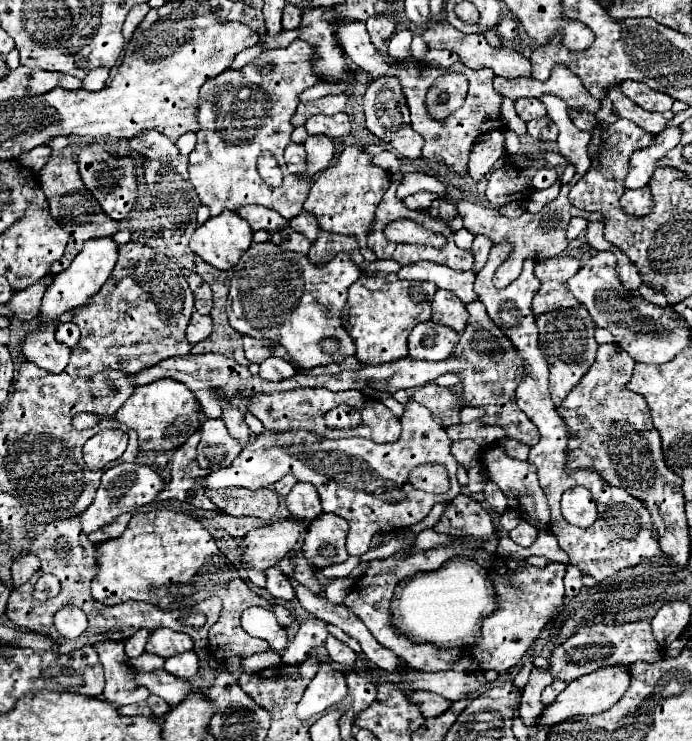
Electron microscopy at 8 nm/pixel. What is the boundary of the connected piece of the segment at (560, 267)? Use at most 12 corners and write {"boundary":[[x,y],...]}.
{"boundary":[[557,256],[535,262],[541,282],[531,308],[535,316],[577,306],[567,280],[579,260]]}

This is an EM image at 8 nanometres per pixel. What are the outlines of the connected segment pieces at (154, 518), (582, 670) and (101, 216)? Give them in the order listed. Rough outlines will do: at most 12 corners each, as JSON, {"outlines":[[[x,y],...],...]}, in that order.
{"outlines":[[[137,512],[97,544],[93,598],[185,610],[219,596],[209,630],[217,662],[269,650],[241,628],[261,606],[199,520]],[[649,622],[593,624],[553,652],[565,682],[665,656]],[[73,158],[41,170],[53,218],[69,232],[59,274],[91,238],[113,236],[111,220],[81,182]]]}

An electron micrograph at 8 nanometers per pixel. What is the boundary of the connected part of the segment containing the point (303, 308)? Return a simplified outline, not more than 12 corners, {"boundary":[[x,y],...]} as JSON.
{"boundary":[[273,242],[233,268],[229,324],[269,338],[305,370],[327,364],[347,290],[349,254],[313,266]]}

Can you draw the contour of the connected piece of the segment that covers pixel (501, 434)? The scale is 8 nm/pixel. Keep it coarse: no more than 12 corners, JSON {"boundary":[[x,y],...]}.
{"boundary":[[481,420],[446,428],[451,440],[471,438],[479,446],[505,440],[501,426]]}

